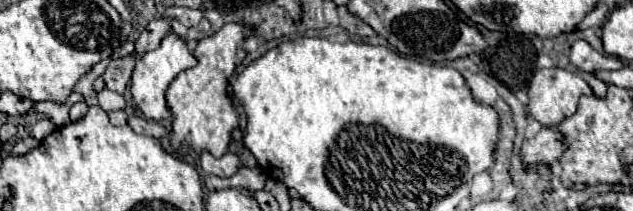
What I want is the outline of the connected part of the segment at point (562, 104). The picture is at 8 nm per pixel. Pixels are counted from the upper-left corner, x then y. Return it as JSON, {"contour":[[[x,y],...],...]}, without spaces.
{"contour":[[[554,67],[554,69],[540,69],[534,73],[532,81],[530,81],[530,87],[528,87],[528,113],[532,117],[536,117],[542,125],[546,127],[556,127],[560,125],[566,117],[574,115],[576,111],[576,105],[578,105],[578,99],[582,95],[592,95],[592,89],[590,85],[578,77],[576,73],[568,71],[568,69],[560,69],[560,67]]]}

